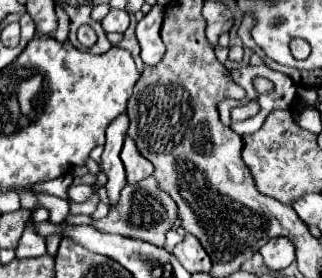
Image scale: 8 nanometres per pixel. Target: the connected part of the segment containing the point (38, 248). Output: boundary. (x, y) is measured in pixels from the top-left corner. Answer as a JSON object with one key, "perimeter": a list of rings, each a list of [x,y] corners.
{"perimeter":[[[26,224],[26,232],[22,234],[20,244],[16,248],[16,258],[30,258],[42,254],[46,254],[46,242],[40,240],[40,236],[36,236],[36,232],[32,232]]]}

